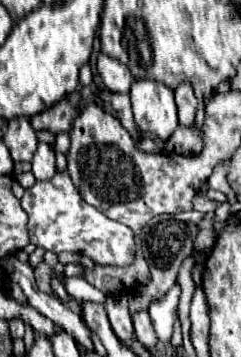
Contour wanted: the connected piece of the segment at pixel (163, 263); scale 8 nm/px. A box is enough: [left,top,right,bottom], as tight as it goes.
[130,210,204,312]

